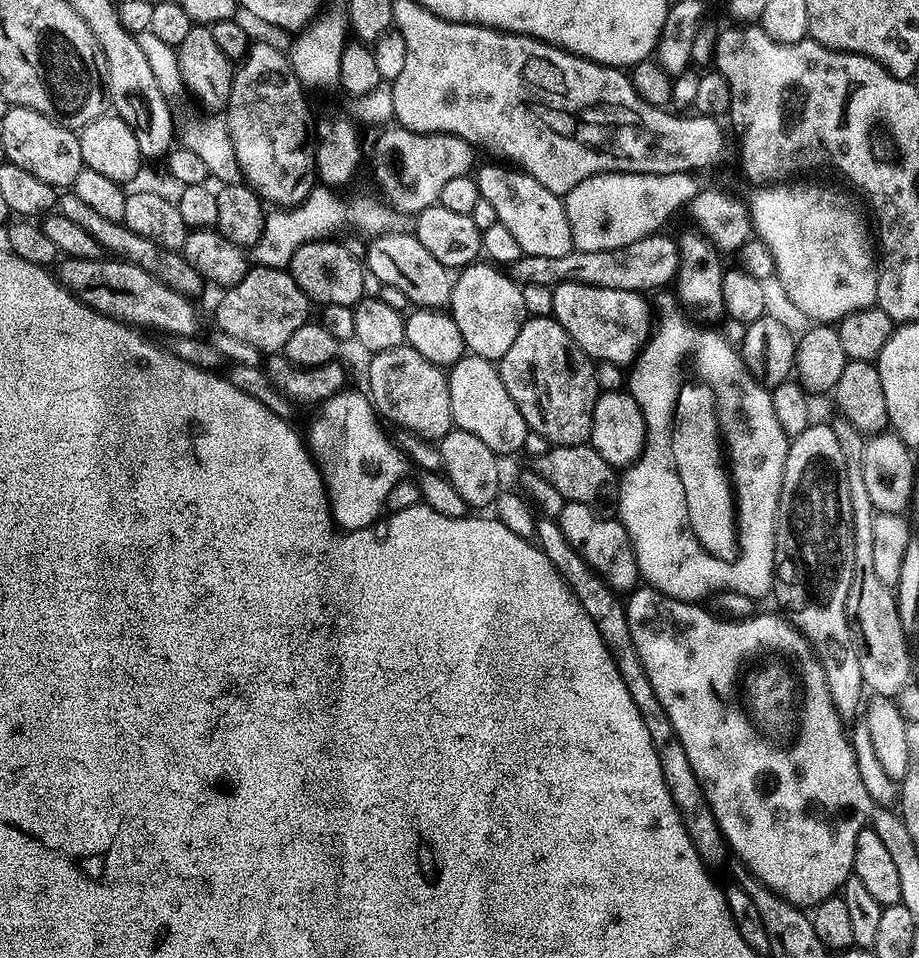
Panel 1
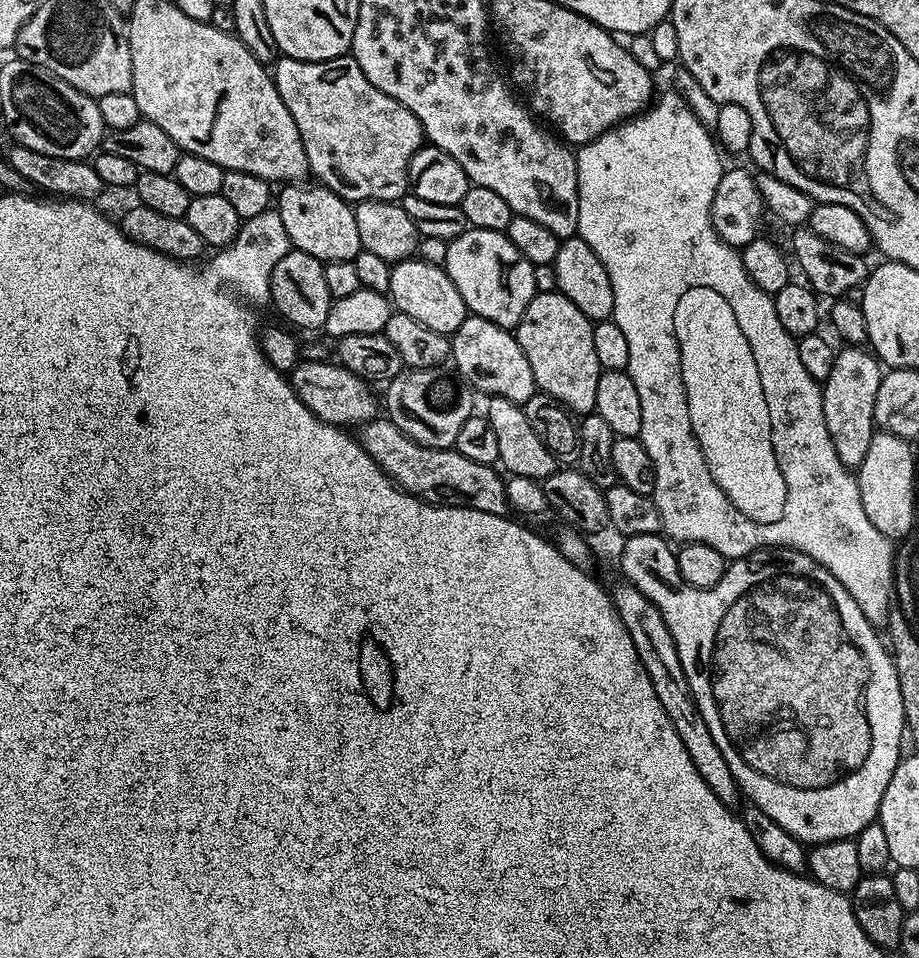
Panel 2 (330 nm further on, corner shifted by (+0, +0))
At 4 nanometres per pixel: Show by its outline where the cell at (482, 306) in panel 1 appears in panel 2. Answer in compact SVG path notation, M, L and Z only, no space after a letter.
M469 227L457 240L447 241L445 248L448 249L444 252L442 266L447 270L450 282L458 286L458 294L462 294L462 302L466 302L469 313L486 318L503 328L515 329L522 314L526 314L526 306L530 306L532 297L537 293L534 286L534 265L519 252L507 234L494 230Z

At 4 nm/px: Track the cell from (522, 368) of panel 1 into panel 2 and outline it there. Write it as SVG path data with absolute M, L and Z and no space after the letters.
M537 292L532 297L530 306L526 306L526 314L516 324L514 335L518 346L522 346L522 354L526 354L526 362L530 362L530 370L534 370L534 382L539 391L552 396L573 414L592 414L596 410L598 398L598 378L601 374L598 353L594 350L593 321L588 319L570 298L555 292Z

